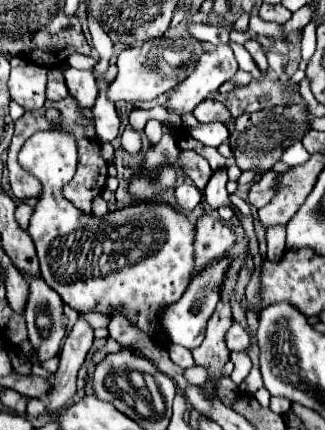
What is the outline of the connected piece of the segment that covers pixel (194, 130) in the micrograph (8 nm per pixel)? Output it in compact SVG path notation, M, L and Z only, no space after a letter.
M192 113L183 115L181 119L183 130L206 146L218 147L229 138L229 130L221 122L201 124Z

